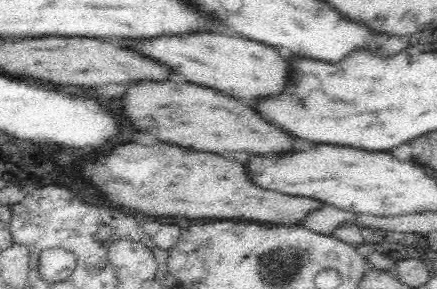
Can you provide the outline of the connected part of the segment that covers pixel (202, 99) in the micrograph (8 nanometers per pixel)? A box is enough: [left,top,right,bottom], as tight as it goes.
[121,83,295,163]

